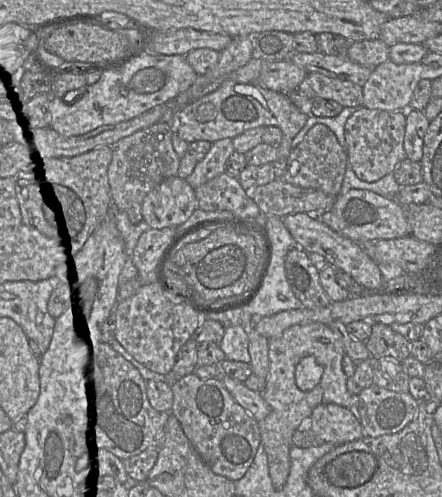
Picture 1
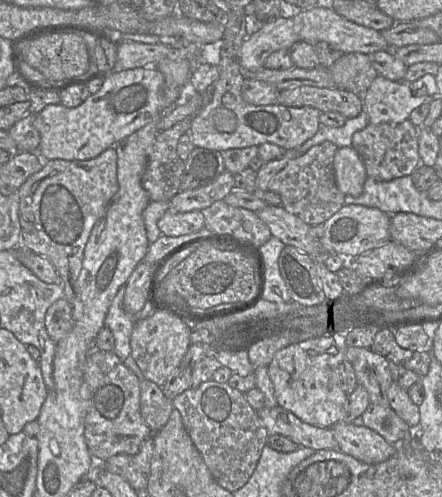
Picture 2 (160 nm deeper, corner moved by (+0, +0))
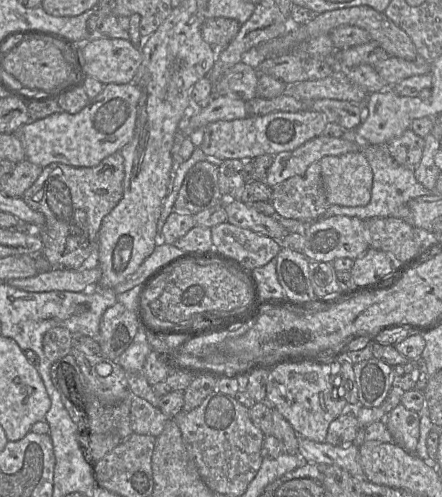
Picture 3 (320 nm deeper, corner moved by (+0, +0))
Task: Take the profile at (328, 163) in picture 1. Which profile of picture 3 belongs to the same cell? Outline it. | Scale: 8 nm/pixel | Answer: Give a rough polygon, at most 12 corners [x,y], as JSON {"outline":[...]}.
{"outline":[[320,161],[274,186],[278,218],[313,222],[330,204]]}

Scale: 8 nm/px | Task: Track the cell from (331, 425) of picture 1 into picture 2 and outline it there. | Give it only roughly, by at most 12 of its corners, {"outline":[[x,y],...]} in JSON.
{"outline":[[363,425],[331,428],[338,450],[367,464],[396,452]]}

